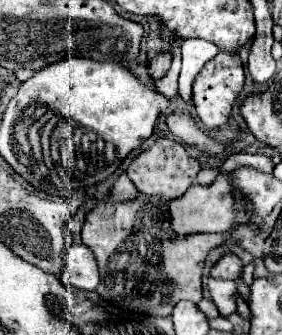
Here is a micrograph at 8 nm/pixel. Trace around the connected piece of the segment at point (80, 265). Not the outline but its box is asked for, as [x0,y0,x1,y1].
[62,244,100,290]

